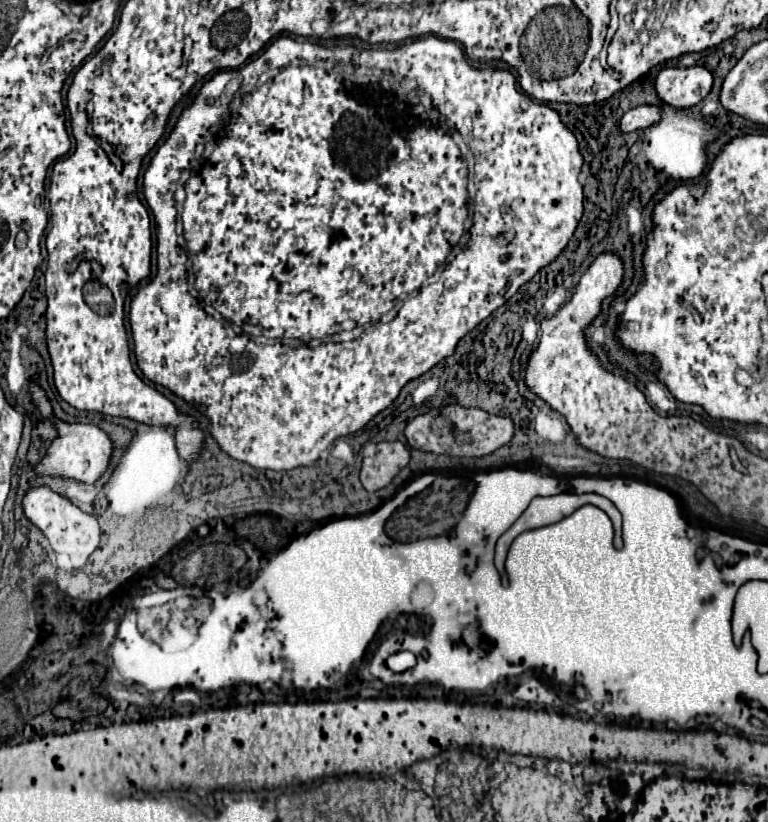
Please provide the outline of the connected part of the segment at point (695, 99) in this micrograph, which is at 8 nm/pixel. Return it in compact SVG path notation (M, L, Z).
M702 66L664 68L656 76L654 86L662 104L686 110L708 96L712 88L712 74Z

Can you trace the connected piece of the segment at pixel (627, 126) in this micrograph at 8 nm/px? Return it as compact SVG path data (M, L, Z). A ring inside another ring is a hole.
M642 105L626 112L620 120L620 130L622 132L634 132L634 130L644 130L658 122L660 118L660 106Z

